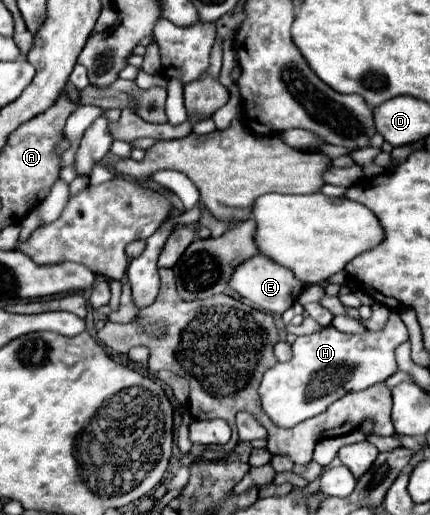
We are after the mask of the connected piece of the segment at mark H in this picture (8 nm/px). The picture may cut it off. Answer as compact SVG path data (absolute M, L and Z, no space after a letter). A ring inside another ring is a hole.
M393 310L387 326L381 332L369 330L365 334L353 336L327 326L321 332L297 336L291 346L291 360L275 364L263 376L263 382L259 386L263 410L281 428L293 428L295 424L321 414L333 400L339 400L349 392L365 390L393 376L397 372L395 348L407 340L409 330L405 328L399 314Z

